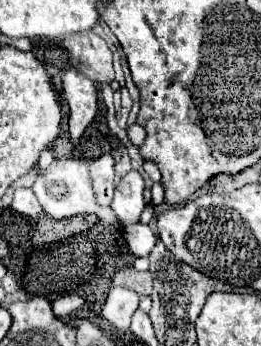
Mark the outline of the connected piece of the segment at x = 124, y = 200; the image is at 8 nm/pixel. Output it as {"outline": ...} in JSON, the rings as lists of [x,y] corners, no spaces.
{"outline":[[[131,170],[127,176],[121,178],[119,186],[115,188],[115,196],[111,202],[111,208],[119,216],[123,224],[135,224],[139,222],[139,216],[145,208],[143,202],[143,178],[137,170]]]}

